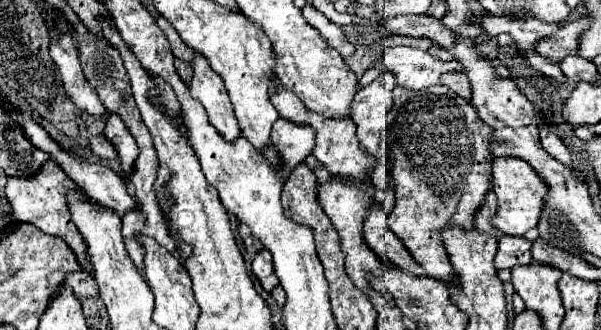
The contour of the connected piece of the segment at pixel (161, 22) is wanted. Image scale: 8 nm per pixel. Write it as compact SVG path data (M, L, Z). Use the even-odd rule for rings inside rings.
M160 16L156 20L156 23L166 35L174 57L191 62L193 59L193 50L186 46L182 39L180 39L177 31L170 25L168 20Z

